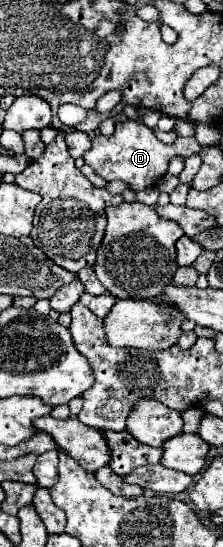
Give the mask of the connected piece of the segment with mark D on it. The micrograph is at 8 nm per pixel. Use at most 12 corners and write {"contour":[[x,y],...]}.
{"contour":[[137,120],[95,136],[85,162],[131,190],[159,182],[173,156],[201,150],[195,138],[157,140]]}

